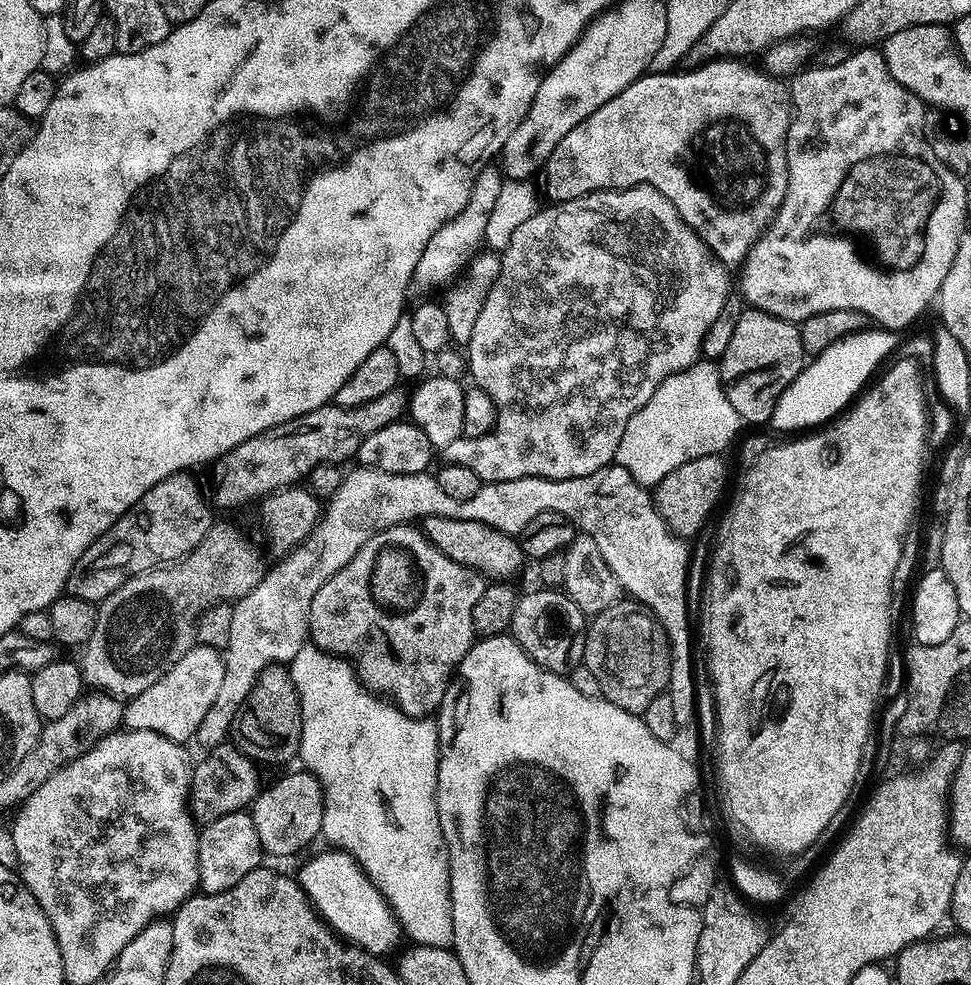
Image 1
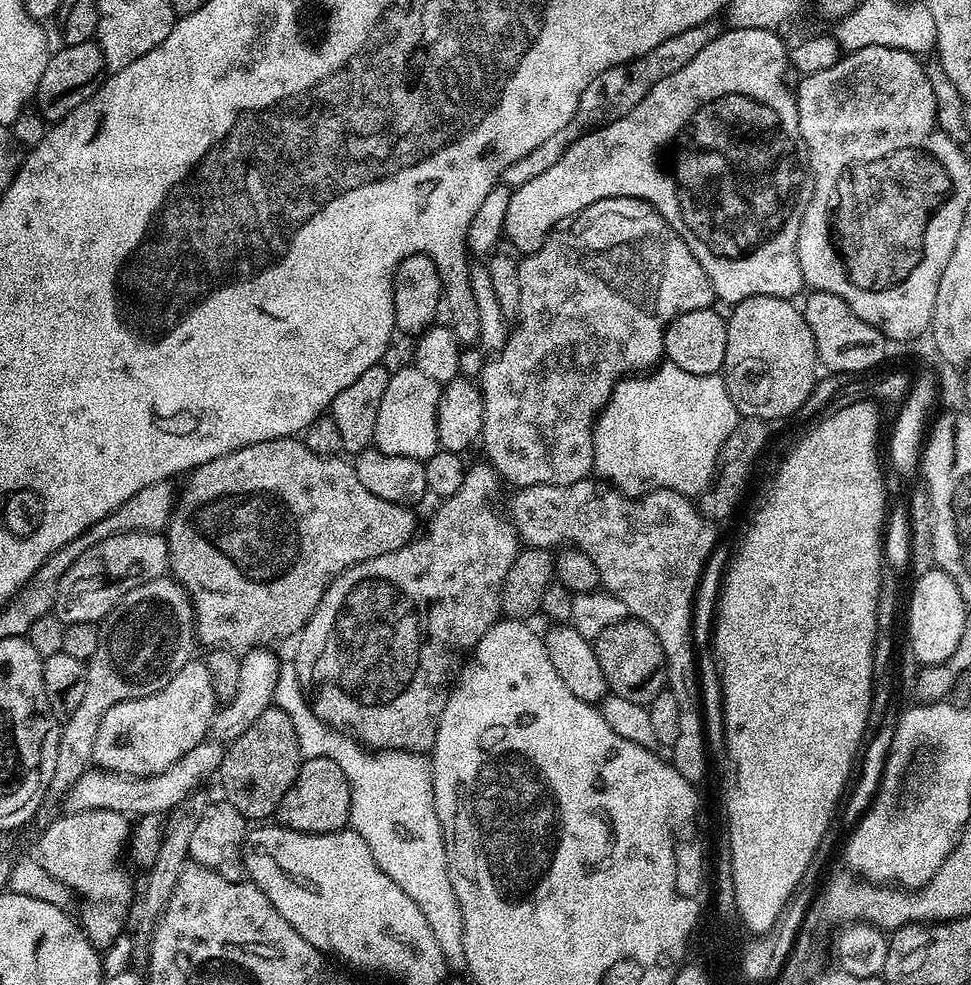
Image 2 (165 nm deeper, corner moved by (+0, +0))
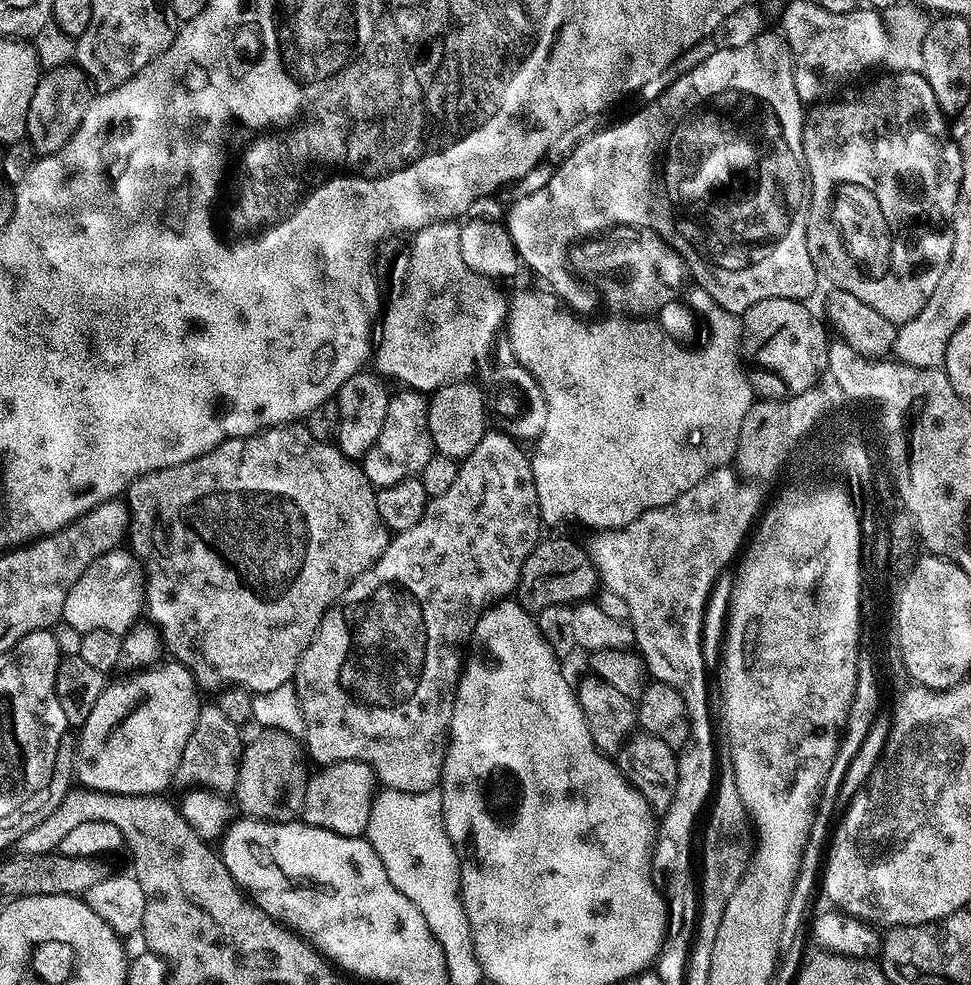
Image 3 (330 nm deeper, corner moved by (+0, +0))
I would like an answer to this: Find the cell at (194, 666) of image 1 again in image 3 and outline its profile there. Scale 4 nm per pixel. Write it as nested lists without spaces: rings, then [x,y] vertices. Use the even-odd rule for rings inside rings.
[[[175,662],[161,663],[159,666],[149,667],[147,670],[136,670],[125,680],[116,680],[112,685],[101,687],[100,697],[94,702],[94,706],[90,710],[90,714],[86,718],[86,722],[79,729],[80,732],[80,749],[76,752],[76,764],[74,760],[74,776],[76,776],[81,785],[85,788],[92,788],[95,792],[112,792],[115,796],[155,796],[163,793],[164,786],[171,782],[172,776],[177,775],[180,767],[180,755],[186,746],[186,742],[190,738],[193,727],[196,724],[196,715],[200,712],[202,701],[196,697],[198,693],[197,685],[192,680],[187,668]]]

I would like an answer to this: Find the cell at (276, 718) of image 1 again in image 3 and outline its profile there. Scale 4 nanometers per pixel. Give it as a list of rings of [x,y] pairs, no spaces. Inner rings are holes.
[[[257,731],[252,741],[243,745],[234,795],[245,817],[269,822],[292,822],[299,817],[306,771],[305,757],[297,737],[291,732]]]

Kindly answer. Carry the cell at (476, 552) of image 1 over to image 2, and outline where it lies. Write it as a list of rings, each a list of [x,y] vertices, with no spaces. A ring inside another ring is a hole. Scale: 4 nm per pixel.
[[[285,438],[283,440],[267,440],[266,442],[258,442],[254,446],[246,446],[242,450],[234,450],[230,454],[225,456],[219,456],[214,458],[210,462],[206,462],[202,466],[192,469],[187,473],[186,479],[188,480],[184,484],[184,489],[179,489],[176,497],[176,507],[172,509],[172,516],[168,519],[168,527],[166,529],[166,539],[168,542],[168,567],[171,575],[174,577],[177,584],[183,586],[184,591],[188,593],[188,598],[192,602],[192,611],[194,613],[194,636],[197,641],[200,640],[205,644],[205,649],[208,650],[220,650],[228,649],[237,654],[243,653],[245,650],[255,649],[257,646],[276,646],[279,640],[284,640],[287,636],[295,637],[306,626],[306,622],[314,614],[314,610],[318,606],[318,602],[322,602],[322,598],[326,594],[326,590],[331,586],[333,580],[337,576],[341,576],[348,568],[353,568],[355,564],[361,564],[366,562],[370,558],[378,558],[382,554],[390,554],[394,550],[398,550],[402,546],[406,546],[417,535],[418,529],[416,529],[416,516],[411,507],[395,504],[394,502],[386,502],[382,498],[378,498],[374,494],[370,494],[370,490],[366,490],[366,486],[362,486],[362,482],[358,482],[358,474],[355,467],[351,463],[348,464],[344,461],[344,458],[340,456],[319,456],[314,454],[304,444],[303,439],[300,438]]]

